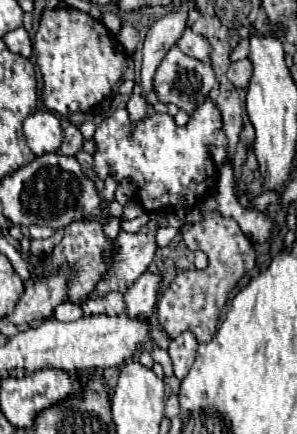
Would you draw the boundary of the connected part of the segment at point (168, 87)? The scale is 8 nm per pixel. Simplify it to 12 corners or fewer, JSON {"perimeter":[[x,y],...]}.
{"perimeter":[[172,47],[154,75],[162,103],[192,113],[214,87],[210,65]]}

